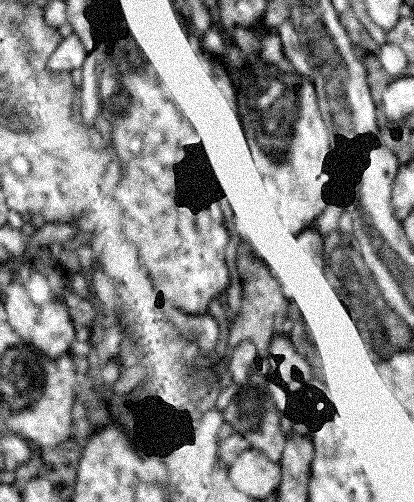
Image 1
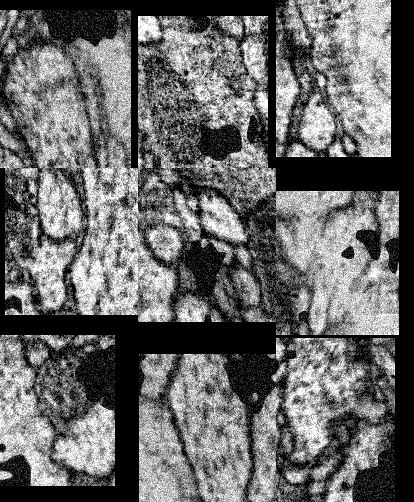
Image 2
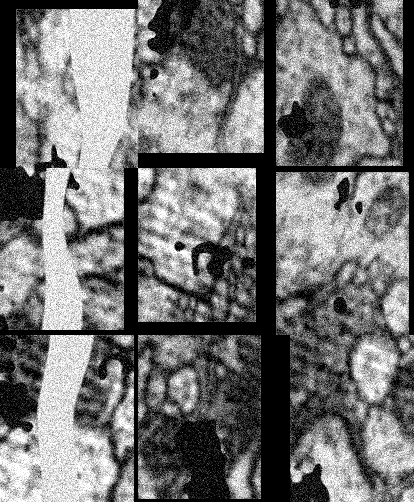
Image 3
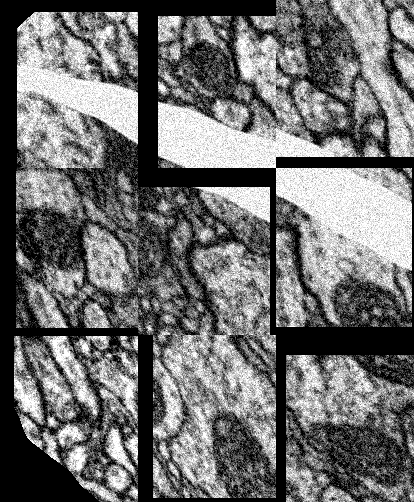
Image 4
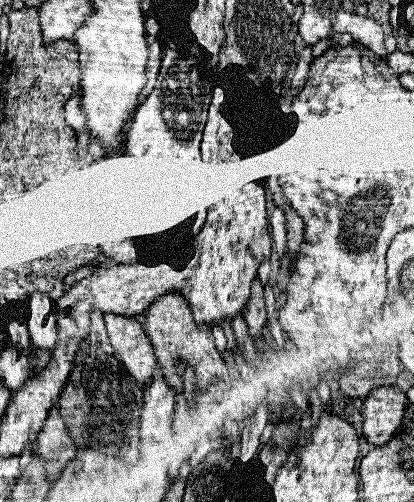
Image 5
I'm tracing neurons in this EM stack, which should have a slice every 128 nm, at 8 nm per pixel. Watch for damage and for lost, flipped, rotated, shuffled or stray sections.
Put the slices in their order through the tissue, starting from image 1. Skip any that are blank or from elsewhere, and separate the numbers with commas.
1, 4, 3, 5, 2

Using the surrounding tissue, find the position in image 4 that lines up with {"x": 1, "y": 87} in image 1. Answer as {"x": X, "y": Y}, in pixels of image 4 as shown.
{"x": 251, "y": 486}

